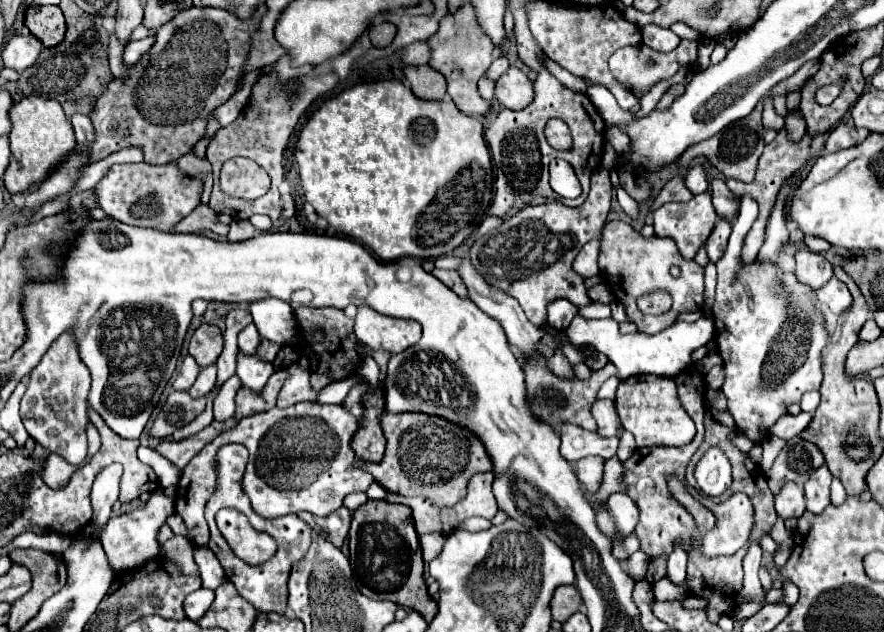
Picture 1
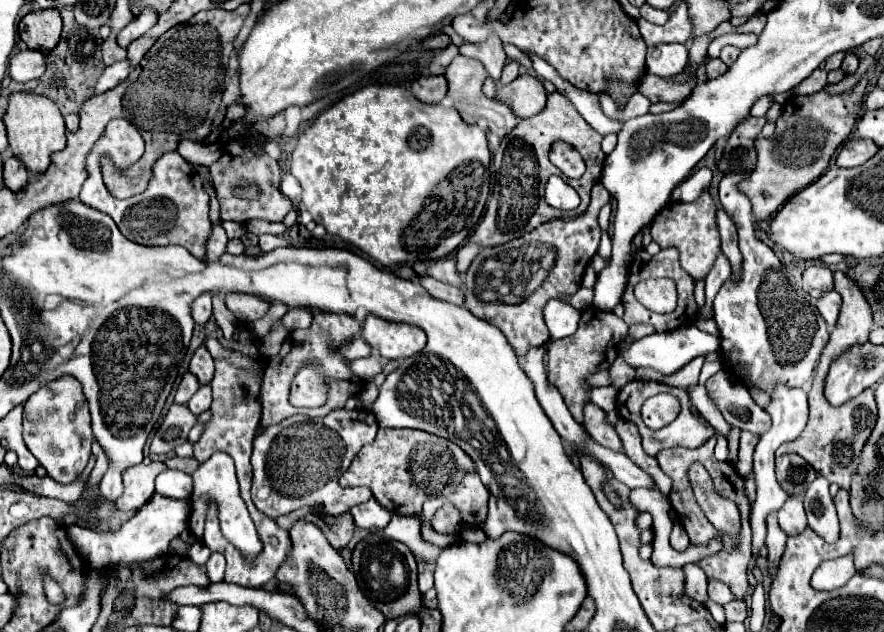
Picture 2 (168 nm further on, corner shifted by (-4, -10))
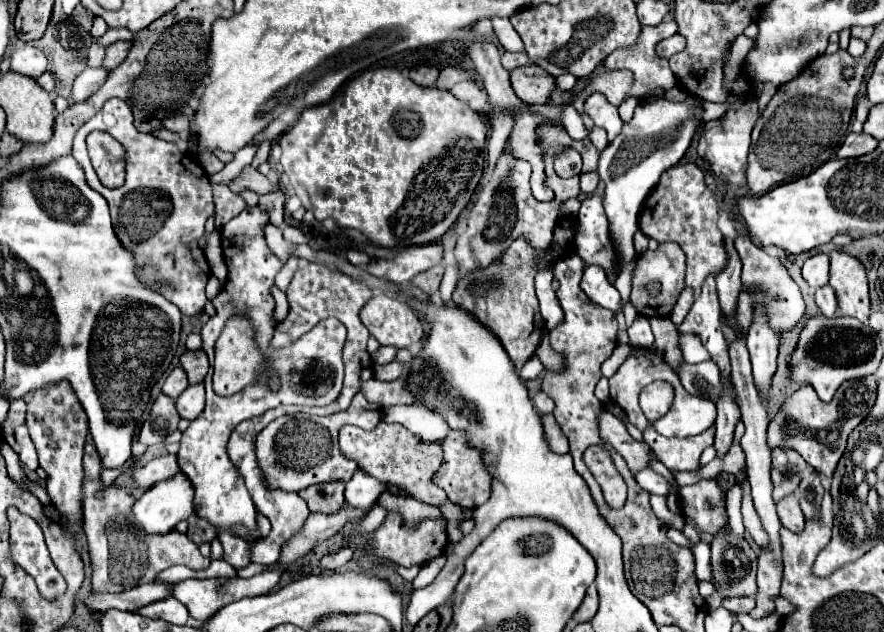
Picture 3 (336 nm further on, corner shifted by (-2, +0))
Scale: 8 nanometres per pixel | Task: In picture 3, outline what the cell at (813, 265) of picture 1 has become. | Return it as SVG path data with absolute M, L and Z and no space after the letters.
M815 254L809 260L805 260L803 278L811 288L821 288L829 282L829 256L827 254Z

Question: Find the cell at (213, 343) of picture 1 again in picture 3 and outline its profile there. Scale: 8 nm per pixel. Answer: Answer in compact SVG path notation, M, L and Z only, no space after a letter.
M195 350L195 352L185 352L181 358L181 368L185 370L189 384L199 384L203 382L207 370L209 370L209 360L207 354L203 350Z

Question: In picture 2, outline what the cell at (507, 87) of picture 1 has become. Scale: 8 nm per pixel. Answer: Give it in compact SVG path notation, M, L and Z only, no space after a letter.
M521 74L511 84L497 90L497 100L507 104L515 112L515 116L531 118L545 108L547 92L539 78L531 74Z

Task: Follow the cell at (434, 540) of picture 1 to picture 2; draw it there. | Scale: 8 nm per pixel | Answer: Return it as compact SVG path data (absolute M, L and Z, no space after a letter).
M393 516L389 526L381 530L381 536L399 540L409 546L409 550L425 562L435 562L439 558L441 546L427 542L421 534L421 520L417 516Z

